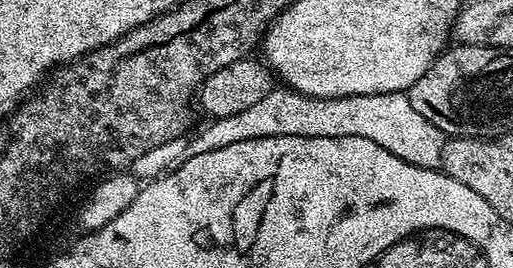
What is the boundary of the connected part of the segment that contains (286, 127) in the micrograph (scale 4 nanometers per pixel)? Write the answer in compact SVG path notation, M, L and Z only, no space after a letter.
M275 87L270 93L263 95L259 103L251 103L247 111L239 111L239 115L218 117L208 123L210 125L197 137L195 149L198 153L206 153L219 147L231 147L231 143L256 137L366 137L407 163L424 169L437 169L441 164L443 147L447 140L446 134L441 133L439 127L431 124L419 111L415 111L404 92L372 93L358 97L309 97L288 87Z

